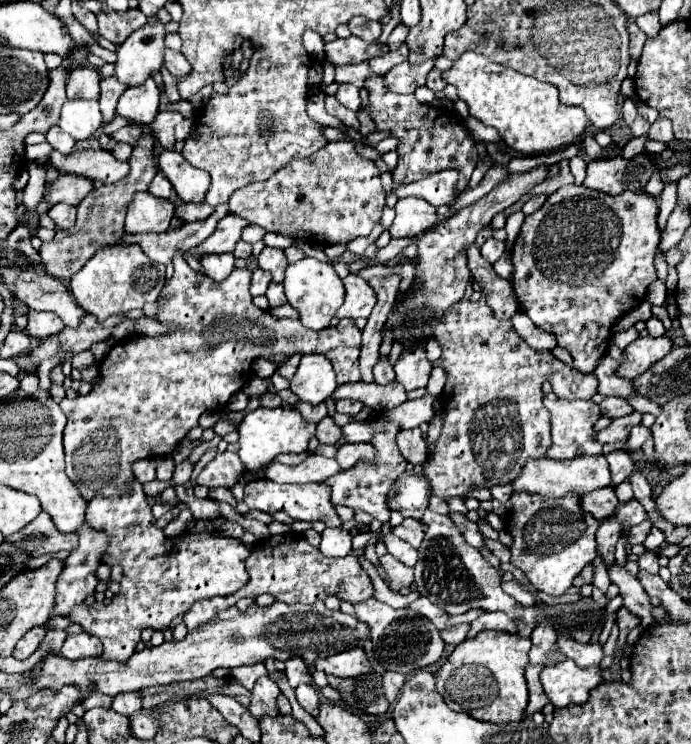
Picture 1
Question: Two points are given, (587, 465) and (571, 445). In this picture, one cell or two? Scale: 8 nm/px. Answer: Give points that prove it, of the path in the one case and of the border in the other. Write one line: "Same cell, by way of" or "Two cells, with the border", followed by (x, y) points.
Two cells, with the border (547, 457), (551, 458), (552, 460), (564, 461), (573, 460), (574, 458), (579, 458), (582, 456), (602, 455)

